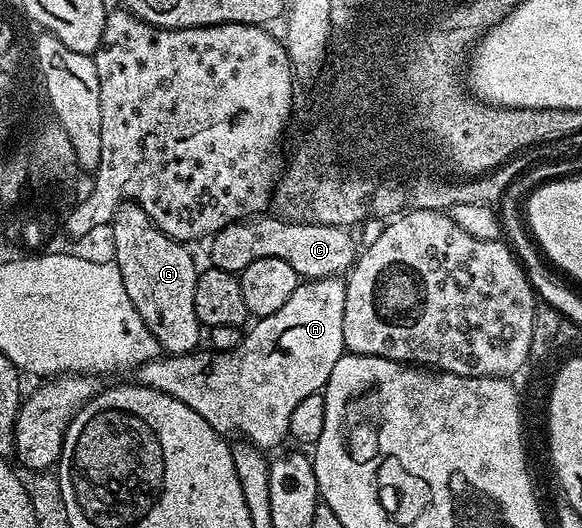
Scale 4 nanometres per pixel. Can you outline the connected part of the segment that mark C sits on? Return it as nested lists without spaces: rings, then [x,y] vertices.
[[[274,214],[249,216],[246,220],[238,220],[225,226],[211,237],[212,267],[238,274],[245,270],[245,266],[249,266],[249,262],[257,262],[257,258],[281,258],[281,262],[289,262],[289,266],[293,266],[293,270],[301,278],[320,280],[326,276],[342,277],[350,272],[357,259],[357,240],[350,234],[352,233],[346,227],[337,225],[300,224],[282,220]]]

